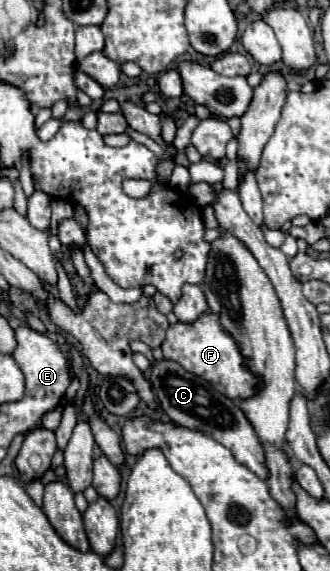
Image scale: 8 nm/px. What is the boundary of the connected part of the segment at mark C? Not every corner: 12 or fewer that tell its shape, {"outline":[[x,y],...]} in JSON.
{"outline":[[167,360],[151,364],[161,410],[229,448],[263,480],[263,446],[231,398]]}

